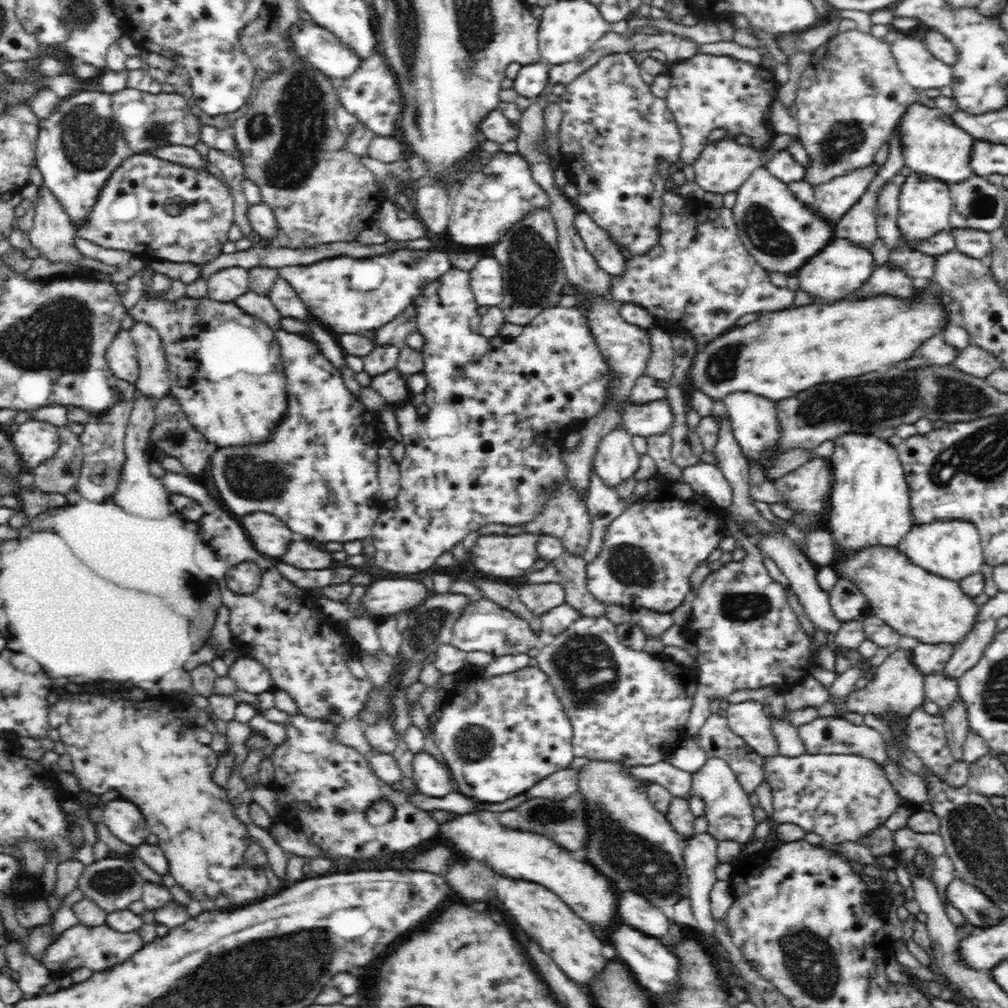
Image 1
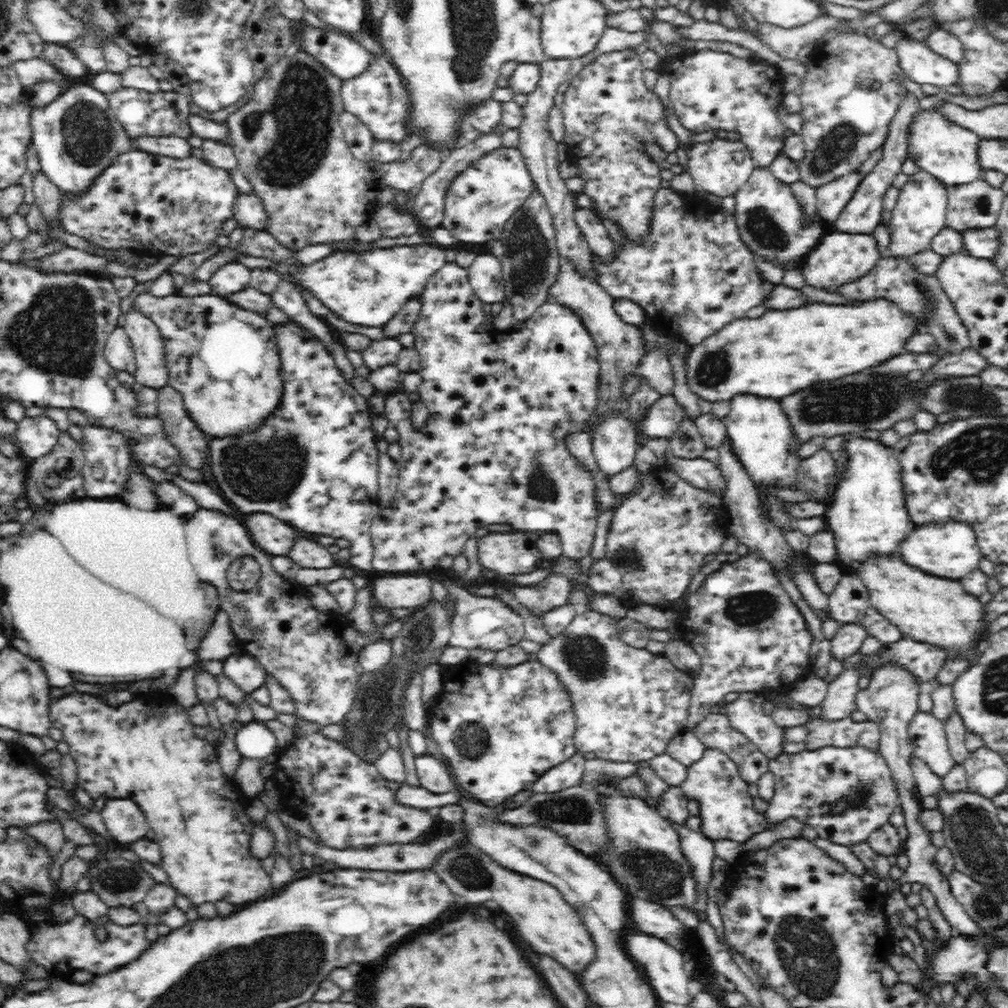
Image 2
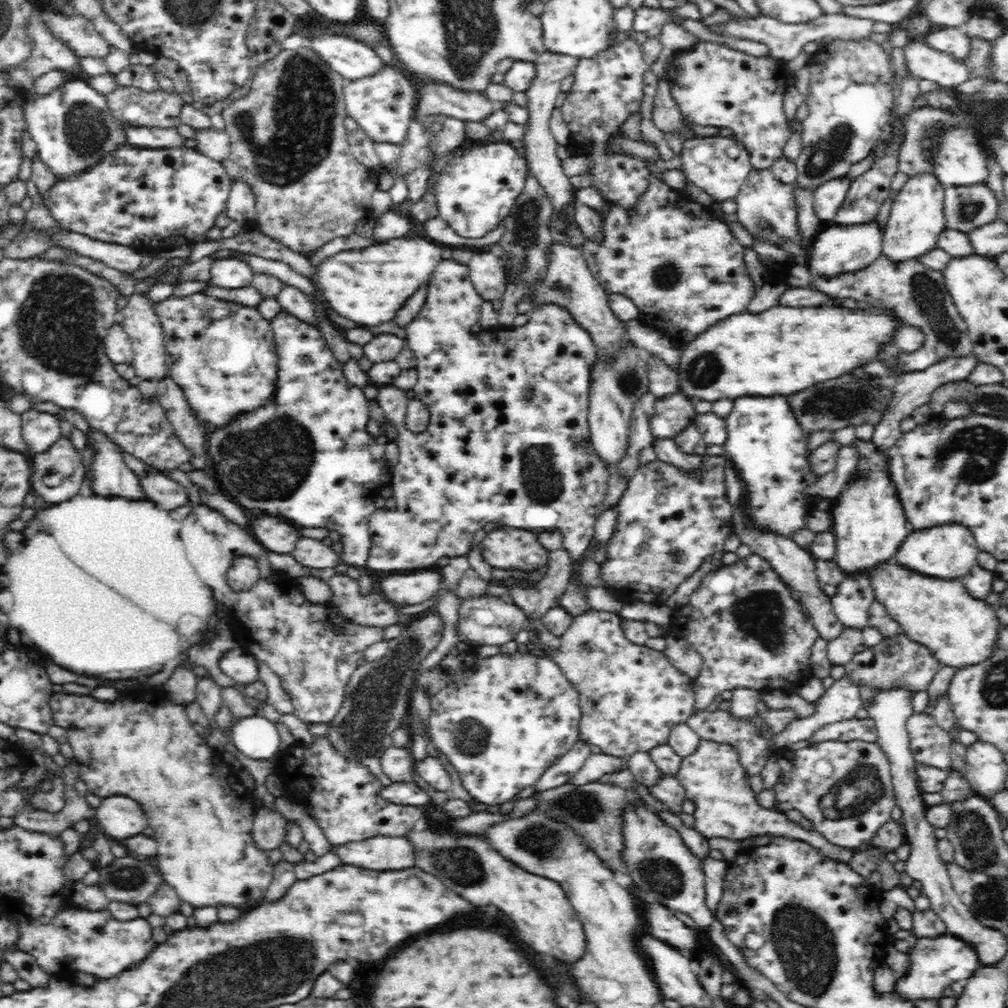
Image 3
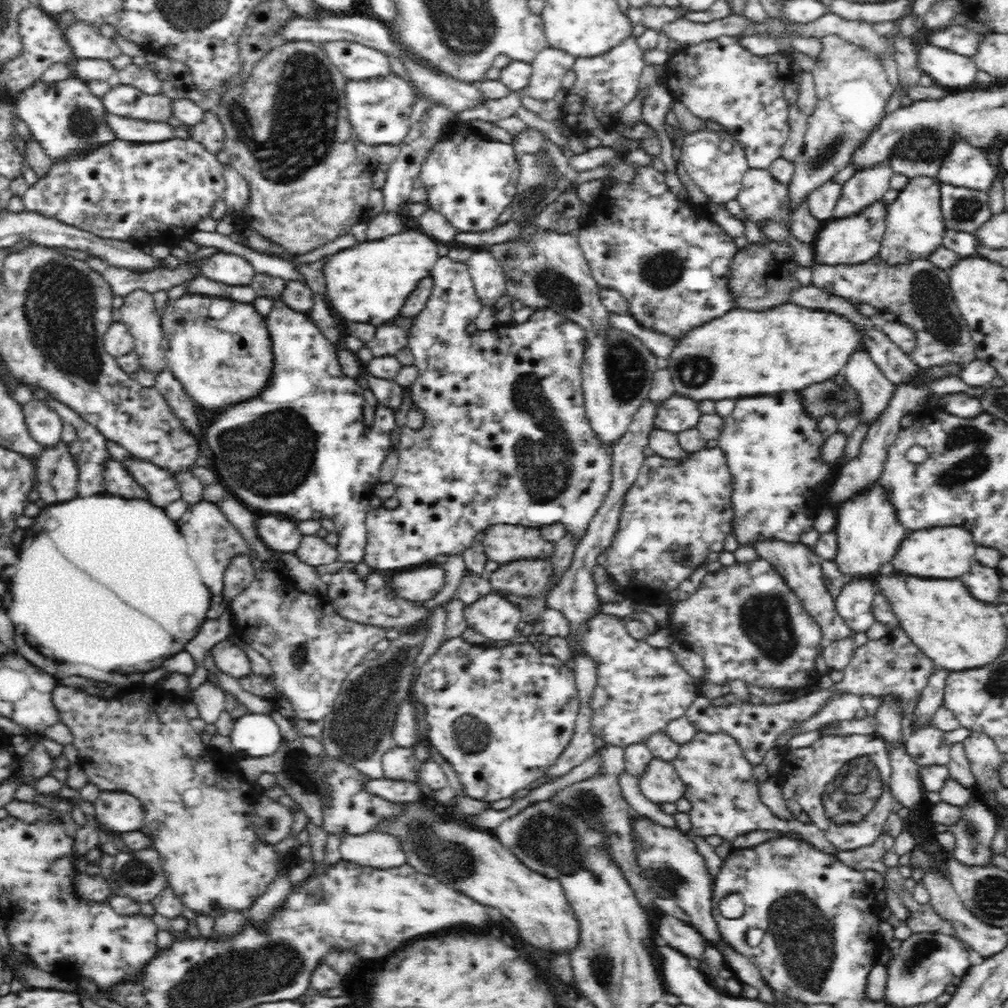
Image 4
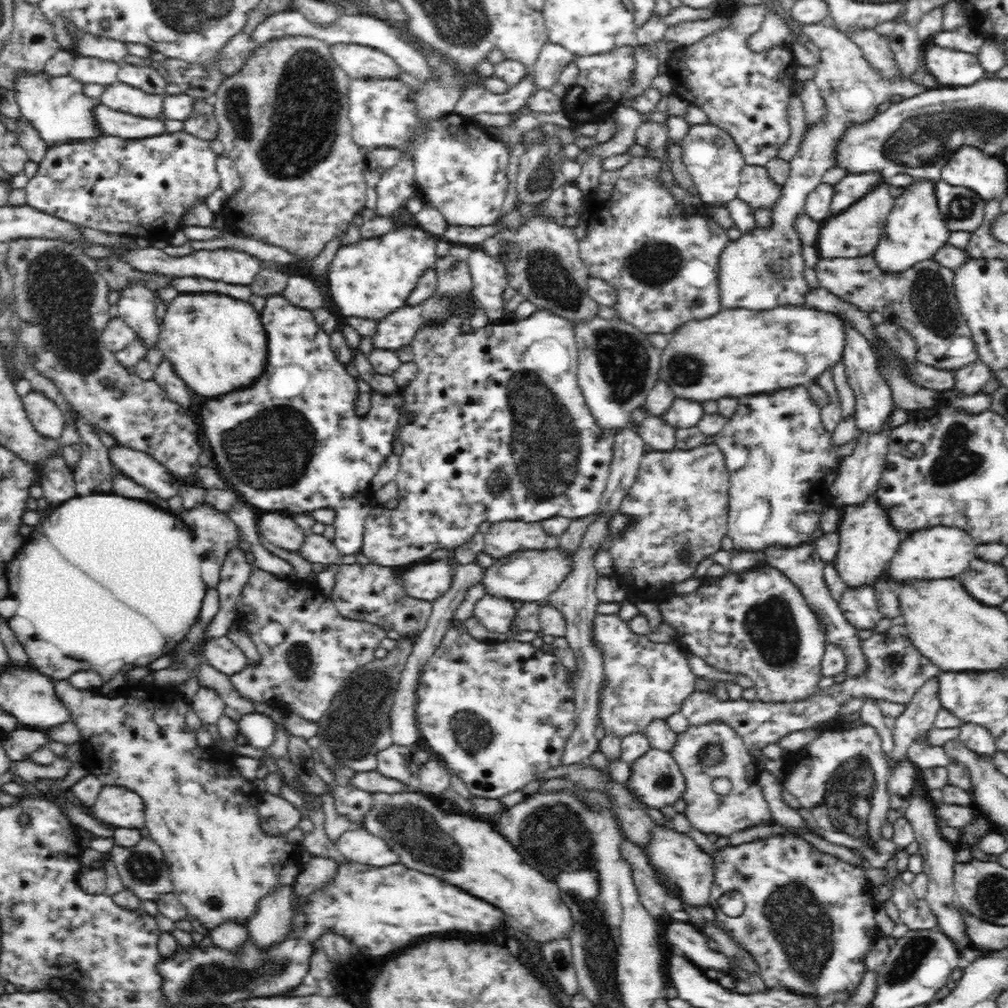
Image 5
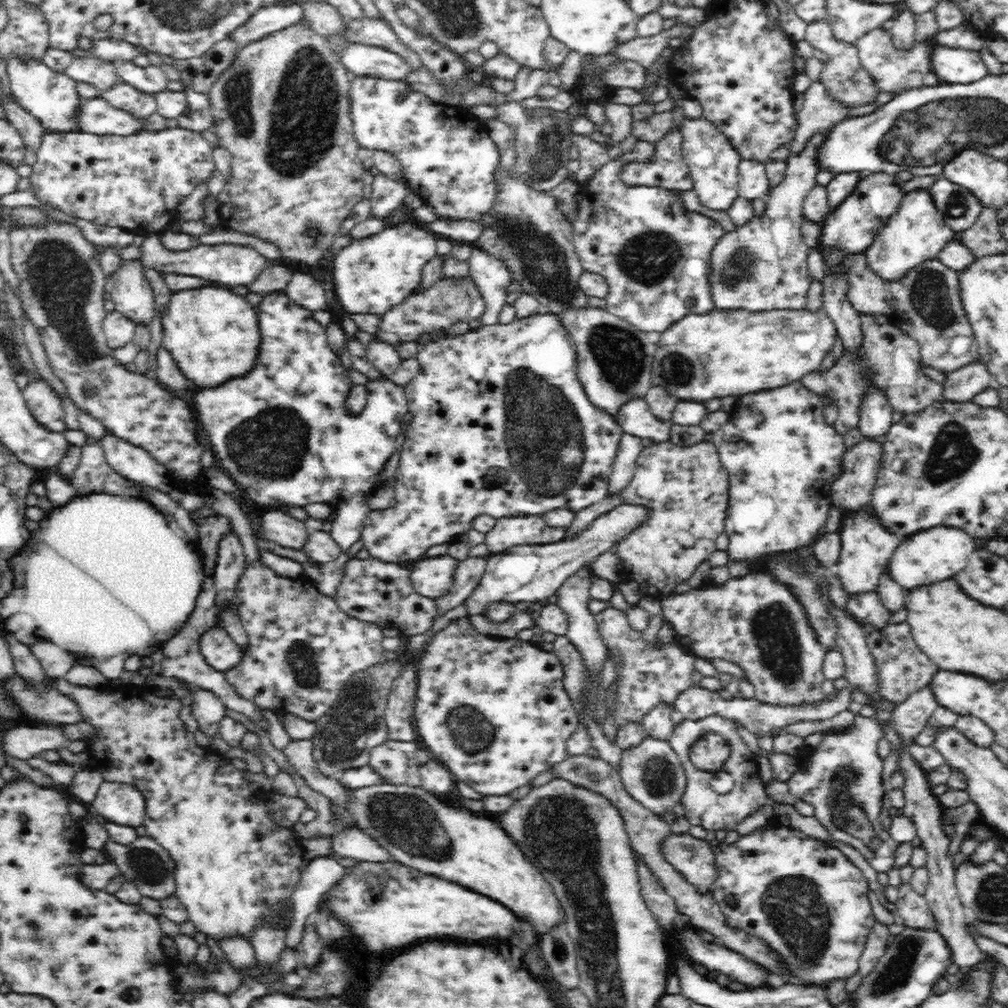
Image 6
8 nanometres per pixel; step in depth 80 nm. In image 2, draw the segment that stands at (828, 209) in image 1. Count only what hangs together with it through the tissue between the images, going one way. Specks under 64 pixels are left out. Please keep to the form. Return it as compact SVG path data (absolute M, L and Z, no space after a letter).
M857 171L816 187L816 206L820 220L834 222L850 200L863 177Z

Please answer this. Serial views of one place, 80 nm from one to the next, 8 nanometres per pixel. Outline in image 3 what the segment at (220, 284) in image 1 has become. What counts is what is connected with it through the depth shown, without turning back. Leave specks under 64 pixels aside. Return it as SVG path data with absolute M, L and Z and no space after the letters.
M214 258L210 265L210 283L223 288L250 286L254 272L251 266L238 258Z

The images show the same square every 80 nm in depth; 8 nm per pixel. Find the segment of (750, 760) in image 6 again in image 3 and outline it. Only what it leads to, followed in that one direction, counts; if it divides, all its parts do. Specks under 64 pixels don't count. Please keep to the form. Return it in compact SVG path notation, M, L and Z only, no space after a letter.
M702 737L698 741L697 747L691 753L681 757L679 766L677 778L685 789L686 799L693 801L696 805L696 810L694 810L693 814L693 829L702 837L726 838L736 842L763 835L787 837L806 842L814 846L823 856L828 856L850 866L849 863L855 855L855 850L848 851L847 849L835 846L826 840L818 830L806 830L798 822L788 820L784 813L763 808L758 803L756 792L750 786L749 773L746 771L745 766L740 763L740 753L738 753L738 749L732 743L728 743L728 741L706 740Z

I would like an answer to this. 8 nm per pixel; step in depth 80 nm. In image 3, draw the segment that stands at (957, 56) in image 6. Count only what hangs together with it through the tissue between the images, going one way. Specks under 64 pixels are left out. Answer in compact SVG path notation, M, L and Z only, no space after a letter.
M910 42L903 48L908 70L918 80L928 79L944 89L951 89L971 79L965 59L939 51L927 43Z

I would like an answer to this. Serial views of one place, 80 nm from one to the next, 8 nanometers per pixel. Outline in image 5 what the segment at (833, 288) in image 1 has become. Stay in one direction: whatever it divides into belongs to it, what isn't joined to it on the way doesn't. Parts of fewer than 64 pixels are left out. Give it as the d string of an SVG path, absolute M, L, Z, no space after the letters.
M882 178L872 185L861 197L852 201L839 213L830 214L823 221L817 244L815 245L820 257L857 257L870 254L881 237L883 228L890 212L893 211L896 197L892 196L892 184Z

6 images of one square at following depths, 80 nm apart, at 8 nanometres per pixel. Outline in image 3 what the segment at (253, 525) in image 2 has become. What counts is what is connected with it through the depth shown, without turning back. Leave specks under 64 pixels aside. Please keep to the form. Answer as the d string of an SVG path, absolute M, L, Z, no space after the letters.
M254 516L250 520L250 528L254 530L253 538L256 538L267 551L275 553L291 553L300 538L298 530L283 518L278 520L272 516Z

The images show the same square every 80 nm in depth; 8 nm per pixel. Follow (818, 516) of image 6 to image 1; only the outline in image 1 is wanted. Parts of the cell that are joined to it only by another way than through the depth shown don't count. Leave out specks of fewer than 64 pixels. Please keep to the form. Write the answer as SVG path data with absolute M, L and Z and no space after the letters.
M736 392L734 395L726 396L724 404L727 408L726 419L730 423L732 436L738 443L743 458L752 466L758 466L765 475L768 474L776 466L778 456L783 453L780 441L783 440L785 428L778 419L776 401L763 396Z

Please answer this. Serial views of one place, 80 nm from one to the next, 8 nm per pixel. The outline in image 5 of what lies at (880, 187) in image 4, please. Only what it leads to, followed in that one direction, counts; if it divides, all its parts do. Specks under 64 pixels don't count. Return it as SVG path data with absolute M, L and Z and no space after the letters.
M874 172L852 174L846 173L835 185L830 201L831 214L839 213L852 201L861 197L872 185L882 181L882 176Z

